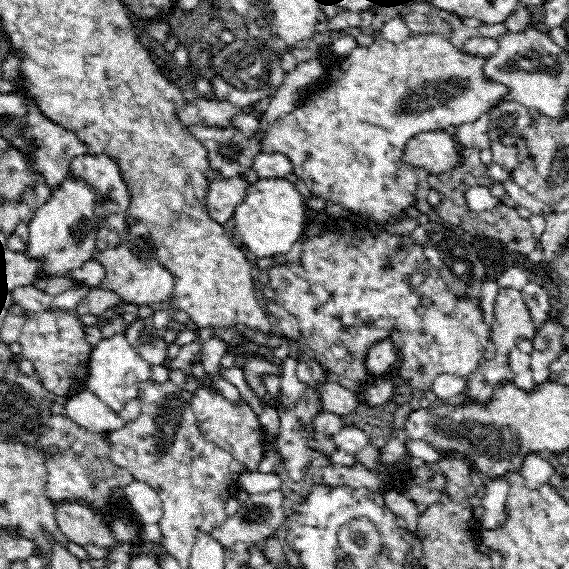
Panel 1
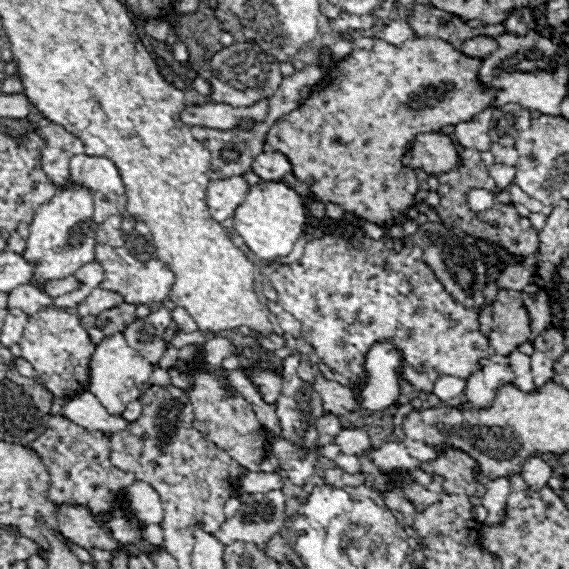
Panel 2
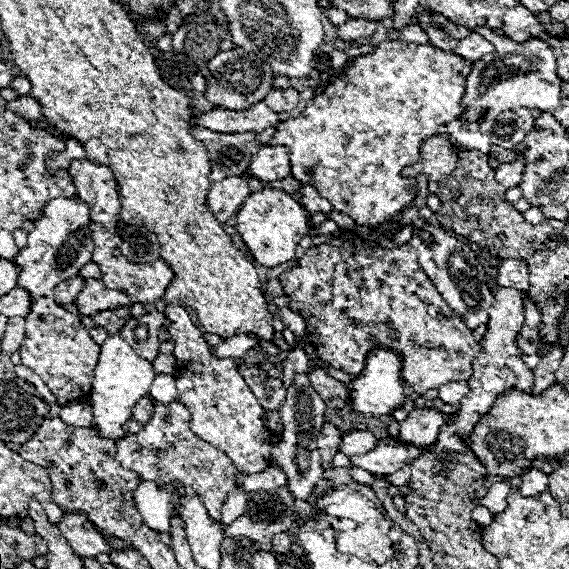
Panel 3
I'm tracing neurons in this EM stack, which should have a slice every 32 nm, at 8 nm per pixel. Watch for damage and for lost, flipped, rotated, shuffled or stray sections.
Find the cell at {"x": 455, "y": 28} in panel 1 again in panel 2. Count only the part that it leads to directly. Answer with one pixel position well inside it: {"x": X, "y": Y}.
{"x": 429, "y": 22}

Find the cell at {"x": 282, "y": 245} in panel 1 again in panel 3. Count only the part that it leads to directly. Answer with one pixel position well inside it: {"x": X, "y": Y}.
{"x": 273, "y": 223}

